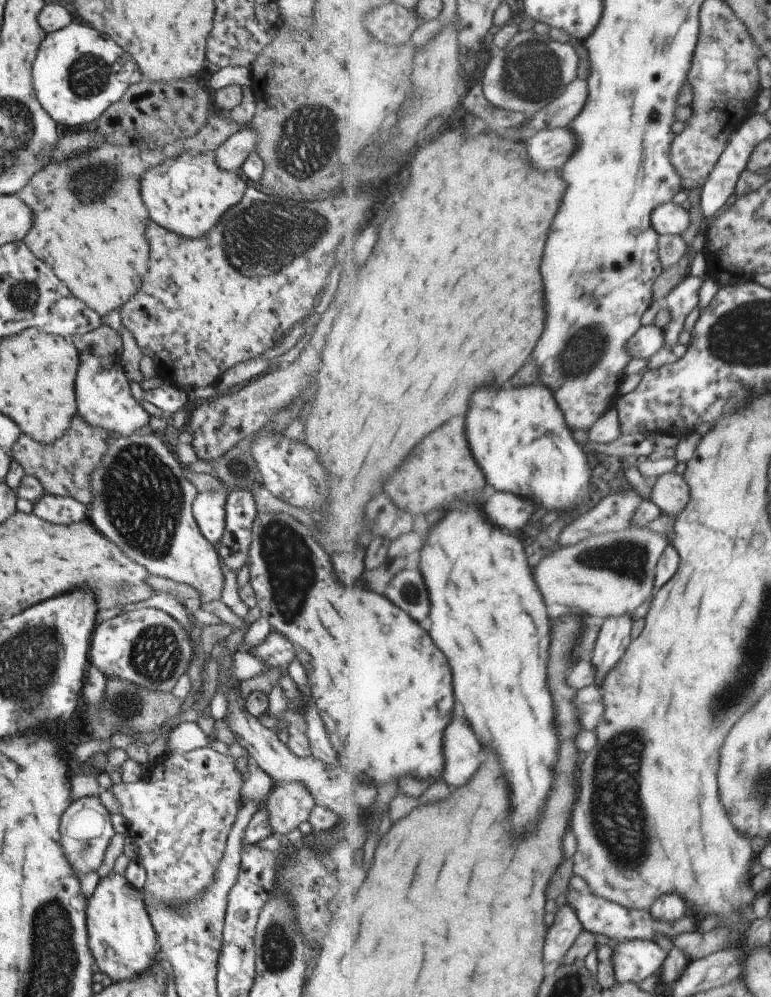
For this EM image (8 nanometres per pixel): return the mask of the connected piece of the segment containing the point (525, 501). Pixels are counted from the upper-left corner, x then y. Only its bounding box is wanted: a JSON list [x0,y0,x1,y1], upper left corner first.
[485,492,537,530]

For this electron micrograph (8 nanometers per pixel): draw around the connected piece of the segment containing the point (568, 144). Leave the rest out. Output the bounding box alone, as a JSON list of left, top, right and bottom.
[526,127,577,169]

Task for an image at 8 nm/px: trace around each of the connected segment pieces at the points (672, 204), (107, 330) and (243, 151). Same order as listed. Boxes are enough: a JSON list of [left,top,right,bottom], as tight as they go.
[[651,201,691,235],[68,324,122,357],[214,125,258,171]]

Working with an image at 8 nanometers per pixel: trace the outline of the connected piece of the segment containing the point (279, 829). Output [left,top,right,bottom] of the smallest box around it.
[263,782,314,838]

